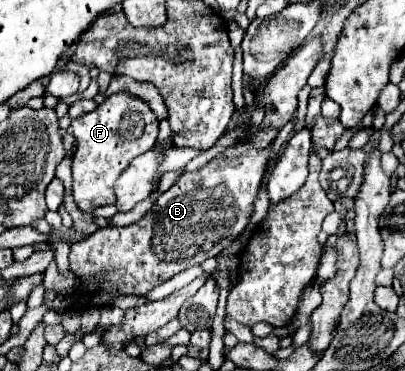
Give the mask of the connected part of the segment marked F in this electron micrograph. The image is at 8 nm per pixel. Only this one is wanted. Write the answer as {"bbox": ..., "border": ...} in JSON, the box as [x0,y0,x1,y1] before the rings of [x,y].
{"bbox":[71,94,159,214],"border":[[[113,94],[93,112],[71,122],[75,134],[73,154],[73,198],[81,212],[93,214],[95,208],[115,204],[115,182],[133,158],[151,150],[157,142],[159,122],[149,106],[131,94]]]}

